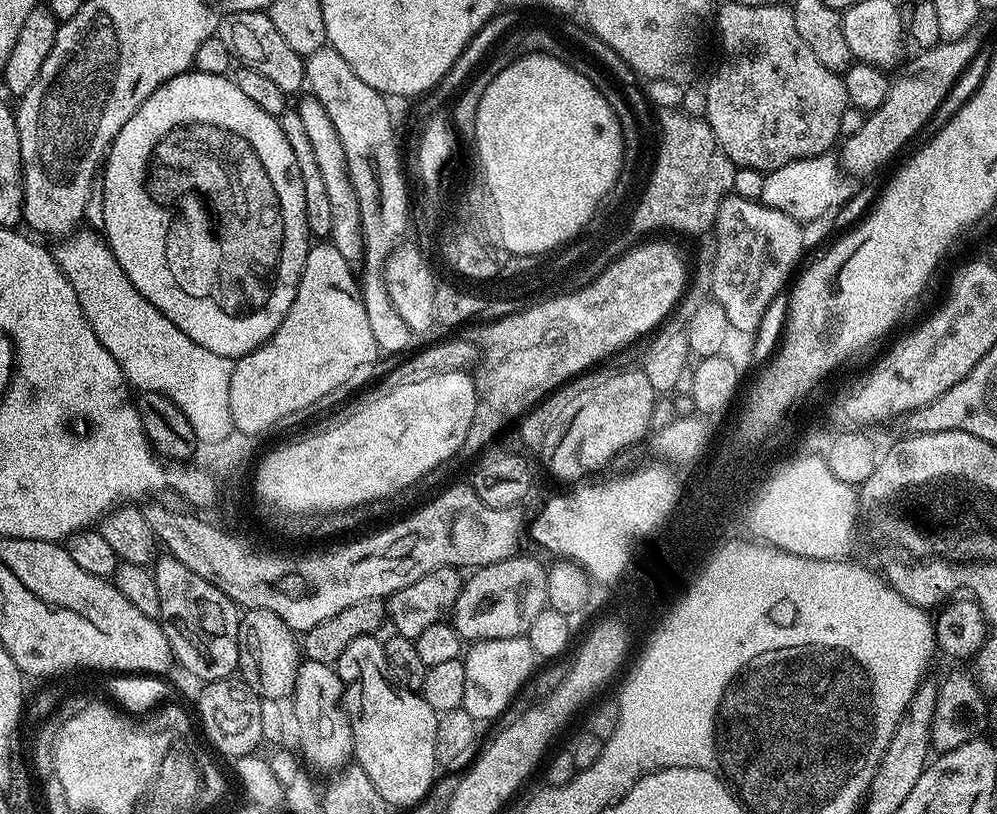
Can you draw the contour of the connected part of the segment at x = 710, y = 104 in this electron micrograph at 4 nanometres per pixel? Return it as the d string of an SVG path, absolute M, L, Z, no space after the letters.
M747 2L741 4L724 4L720 9L717 7L716 28L720 31L720 65L716 68L716 73L709 78L706 83L706 119L710 127L714 130L714 138L718 146L731 158L732 163L737 168L756 168L759 172L769 173L786 166L792 160L801 160L811 156L822 156L829 151L828 148L836 139L841 139L839 126L841 125L842 114L849 106L846 86L843 79L837 73L830 71L814 56L814 50L802 40L802 34L794 26L794 14L791 7L780 4L767 4L761 2L758 5L750 5Z

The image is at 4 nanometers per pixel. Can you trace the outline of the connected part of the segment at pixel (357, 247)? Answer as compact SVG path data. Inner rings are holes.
M311 94L305 96L305 100L300 104L298 124L309 151L314 154L320 178L324 182L326 194L329 195L332 226L328 238L332 247L336 248L349 263L354 264L363 257L364 236L361 234L361 207L358 206L357 195L354 194L353 184L349 180L345 151L322 104Z

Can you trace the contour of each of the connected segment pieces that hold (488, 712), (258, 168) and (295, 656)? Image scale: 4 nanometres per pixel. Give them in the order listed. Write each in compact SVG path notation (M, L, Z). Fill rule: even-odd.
M527 635L514 638L494 638L478 640L472 648L463 653L462 659L466 666L466 694L464 709L470 718L477 722L496 720L512 704L512 699L533 677L538 668L538 657L534 646L530 646Z
M189 70L170 78L158 90L154 90L154 94L150 94L150 98L142 102L130 122L122 126L108 150L106 163L102 168L102 179L105 186L102 236L108 249L114 254L114 258L118 258L118 266L122 266L126 278L130 278L138 294L142 294L142 298L146 298L162 314L166 314L166 318L170 318L170 322L174 322L174 326L178 326L178 330L182 330L186 338L198 342L198 346L206 346L206 350L214 350L214 354L239 358L262 346L274 335L294 302L296 287L302 278L310 247L306 198L298 160L277 117L266 114L266 110L250 102L250 98L246 98L246 94L238 90L235 79Z
M249 608L241 615L238 626L238 662L240 663L238 676L251 692L260 697L261 701L269 702L268 700L280 700L283 696L284 699L291 697L301 659L302 644L297 633L293 632L290 626L286 626L286 622L278 618L278 614L270 614L270 610L261 608Z

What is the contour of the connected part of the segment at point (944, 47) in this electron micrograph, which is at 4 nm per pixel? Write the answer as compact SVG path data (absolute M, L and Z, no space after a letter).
M973 30L957 40L941 42L932 48L923 49L919 53L920 57L909 66L908 73L892 80L892 89L886 94L886 102L882 102L882 106L878 106L872 112L867 113L862 130L849 135L843 141L843 144L845 144L842 162L849 173L855 174L857 177L859 177L858 175L866 176L862 178L871 177L868 176L871 172L876 172L883 164L890 163L923 130L924 123L939 110L940 103L951 94L952 87L956 84L956 79L967 70L968 63L975 58L976 51L980 48L980 36L978 33L979 31Z

